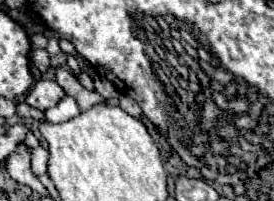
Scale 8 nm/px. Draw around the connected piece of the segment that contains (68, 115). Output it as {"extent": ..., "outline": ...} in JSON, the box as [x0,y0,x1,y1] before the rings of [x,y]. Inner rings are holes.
{"extent":[43,96,81,124],"outline":[[[65,96],[55,108],[45,110],[43,114],[45,114],[45,122],[49,122],[49,124],[61,124],[61,122],[67,122],[67,120],[79,116],[81,110],[79,110],[79,104],[77,104],[75,98]]]}

